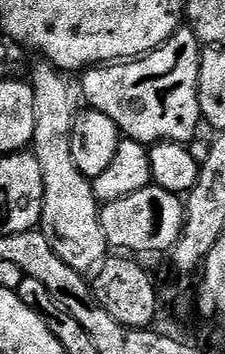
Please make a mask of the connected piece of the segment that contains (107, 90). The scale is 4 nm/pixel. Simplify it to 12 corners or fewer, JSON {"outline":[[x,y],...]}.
{"outline":[[189,25],[82,72],[126,138],[190,144],[201,44]]}

